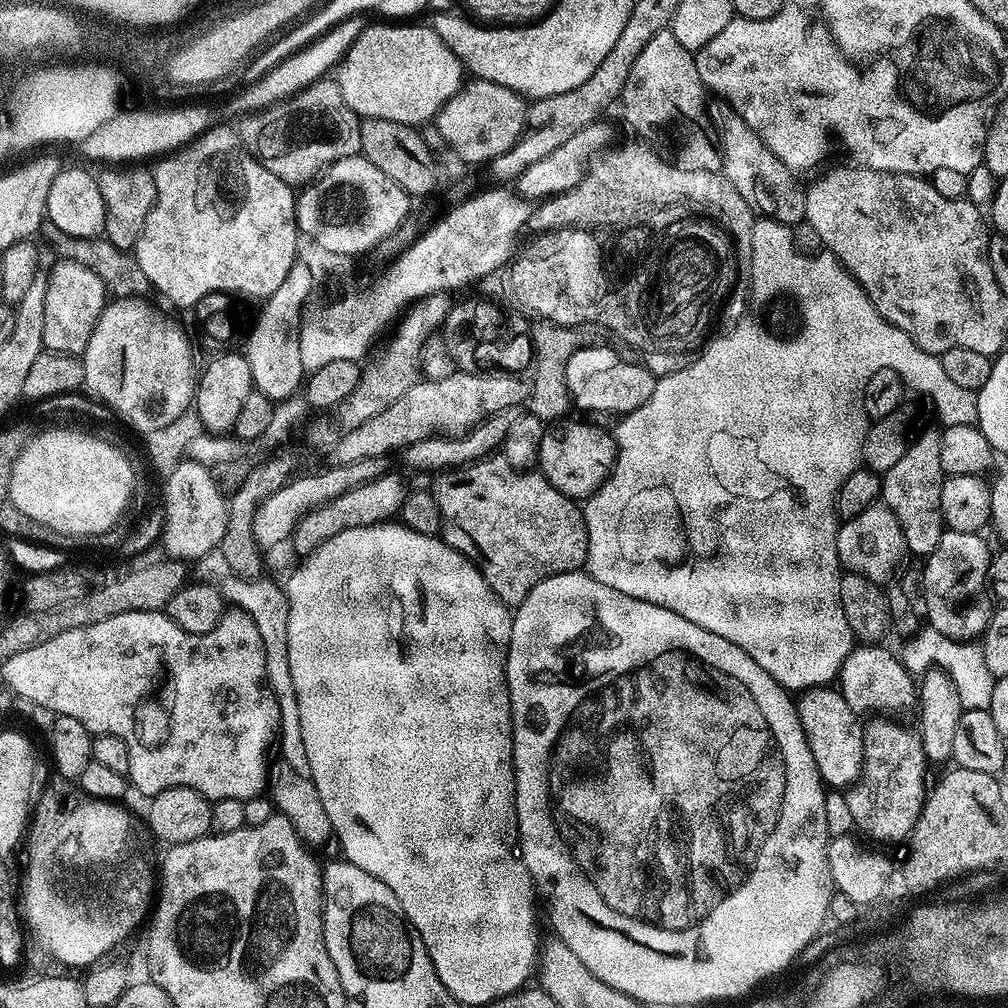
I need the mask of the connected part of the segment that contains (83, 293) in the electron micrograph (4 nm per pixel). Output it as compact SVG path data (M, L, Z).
M60 260L56 265L57 268L50 272L46 294L46 326L42 330L44 346L47 351L80 358L90 342L90 334L94 334L94 326L104 313L106 291L102 278L98 278L93 270L66 260Z

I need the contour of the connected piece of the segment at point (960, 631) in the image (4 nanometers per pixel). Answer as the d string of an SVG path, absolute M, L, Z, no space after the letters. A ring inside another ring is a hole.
M946 530L942 534L942 542L924 560L924 607L928 612L927 627L933 628L946 638L958 641L975 641L983 637L985 628L988 627L990 607L988 608L989 593L986 591L988 584L988 567L994 555L993 549L988 549L983 535L974 532L954 532Z

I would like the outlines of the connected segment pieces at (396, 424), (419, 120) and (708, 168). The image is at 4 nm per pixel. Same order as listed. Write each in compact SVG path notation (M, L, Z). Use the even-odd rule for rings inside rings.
M453 372L445 375L440 380L421 379L420 383L410 386L398 402L394 402L382 414L374 414L370 422L362 422L358 430L350 430L350 434L340 437L340 441L334 445L334 452L339 463L349 464L358 462L362 458L374 458L375 456L388 456L399 450L407 450L411 444L417 444L426 439L427 436L438 436L441 434L463 434L469 428L479 424L481 420L489 416L496 416L499 412L516 410L516 407L527 401L530 384L523 375L513 372L476 372L462 373Z
M384 22L365 27L364 32L352 43L350 50L344 56L342 69L342 87L346 102L356 111L356 115L363 118L390 118L390 122L402 122L413 126L421 126L427 122L435 121L449 100L460 92L465 83L466 68L459 57L452 52L431 28L424 28L420 22Z
M665 30L654 34L654 38L646 42L642 54L634 58L626 86L620 92L619 103L624 104L624 120L640 135L637 137L648 138L644 136L667 124L677 124L681 134L693 140L692 148L684 144L677 150L675 163L679 168L691 172L720 172L724 167L724 154L717 137L710 134L704 95L706 89L700 80L694 53L686 50L670 30Z

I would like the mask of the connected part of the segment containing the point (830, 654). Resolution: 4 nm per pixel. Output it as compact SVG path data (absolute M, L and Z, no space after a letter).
M767 218L757 219L752 225L751 248L752 296L756 299L756 316L748 316L745 320L738 321L733 326L732 332L718 337L717 340L709 339L695 359L680 366L685 366L685 368L677 367L675 370L672 370L677 370L677 372L672 372L669 376L664 377L661 375L654 386L654 394L650 394L650 398L646 398L646 402L642 402L642 406L638 406L633 412L619 417L620 425L614 428L616 465L612 467L612 473L608 475L608 481L594 495L587 497L582 504L584 521L588 531L588 563L586 571L588 575L594 577L598 582L602 582L602 586L610 586L614 590L622 590L622 594L630 594L630 598L638 598L642 602L650 602L654 606L662 606L663 608L674 610L674 614L682 614L682 618L686 618L706 630L710 630L722 638L726 638L726 642L734 642L734 646L746 650L746 654L750 654L750 658L754 658L754 662L758 662L758 666L762 666L762 670L770 673L783 688L789 690L823 689L825 686L831 685L839 677L841 668L848 660L848 657L852 655L854 649L852 627L850 622L846 622L846 614L842 610L842 602L840 601L842 565L838 558L838 546L836 545L836 529L838 527L836 499L838 498L838 490L842 486L842 482L846 482L846 478L850 478L850 474L854 474L857 468L861 467L864 459L864 443L870 427L870 421L864 409L864 391L866 390L864 372L872 372L872 364L885 364L886 367L892 364L902 364L904 334L901 333L898 326L891 324L882 315L872 299L869 298L864 287L856 281L855 277L848 272L848 269L831 252L824 250L819 254L805 254L801 251L797 245L797 237L789 225L780 224L777 220L769 220Z

